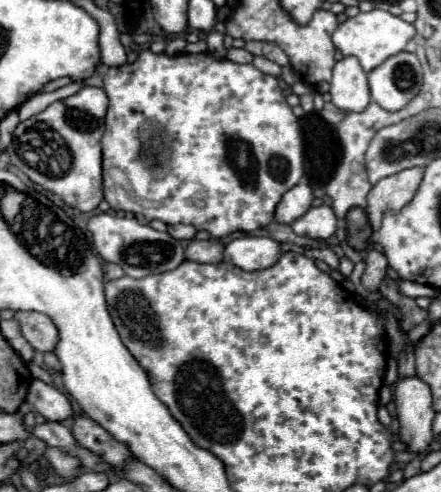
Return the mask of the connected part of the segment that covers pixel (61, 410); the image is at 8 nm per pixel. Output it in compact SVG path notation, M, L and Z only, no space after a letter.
M40 380L30 384L26 400L48 422L64 422L64 420L72 418L72 414L74 414L72 406L70 406L70 400L60 390L56 390L54 386L48 386L48 384L40 382Z

